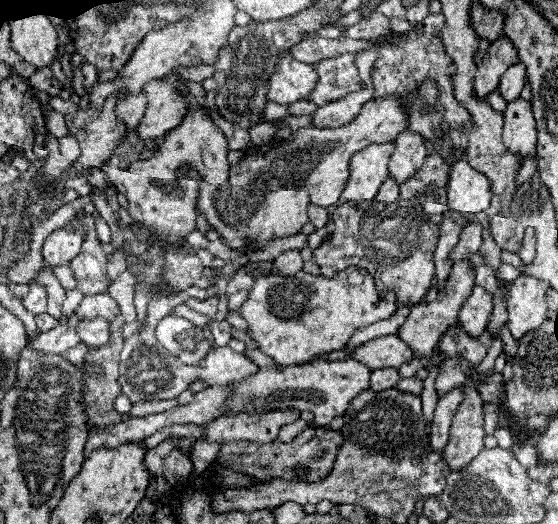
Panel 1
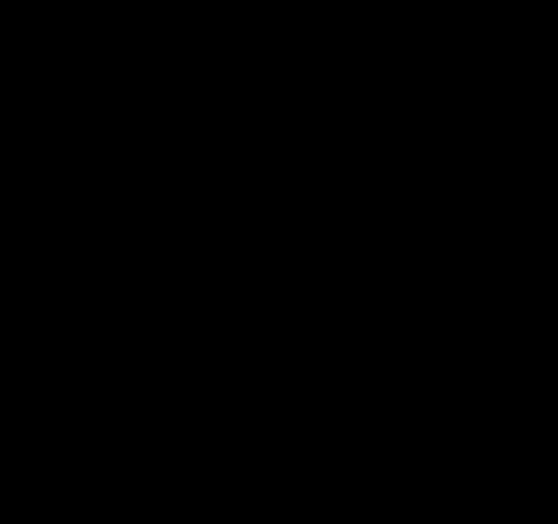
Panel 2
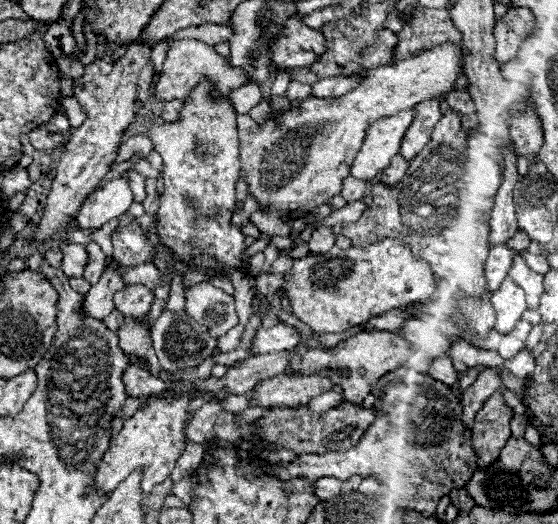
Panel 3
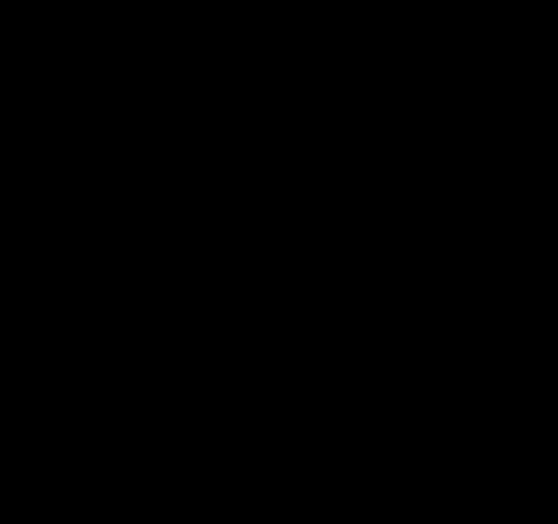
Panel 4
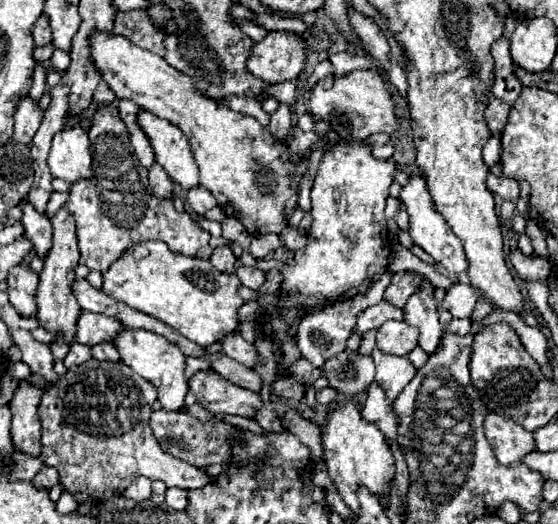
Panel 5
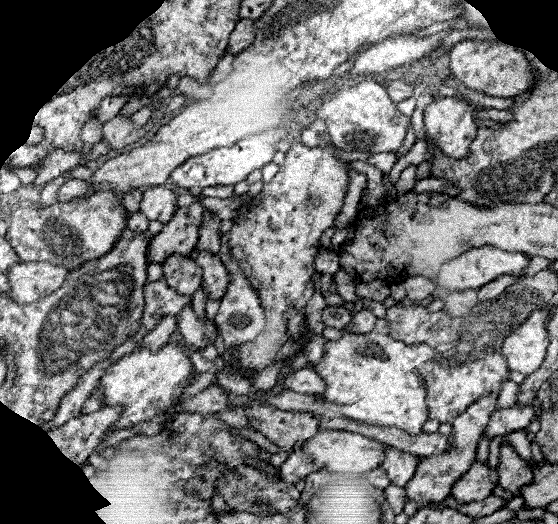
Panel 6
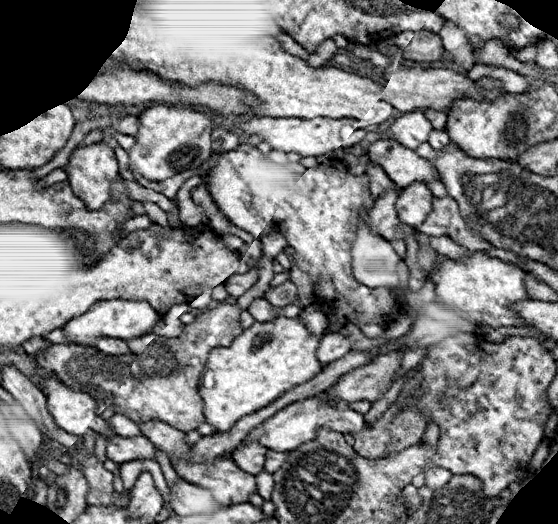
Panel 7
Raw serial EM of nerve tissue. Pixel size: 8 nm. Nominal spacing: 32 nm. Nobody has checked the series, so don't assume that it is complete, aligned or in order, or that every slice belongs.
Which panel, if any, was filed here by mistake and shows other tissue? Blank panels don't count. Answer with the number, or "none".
none

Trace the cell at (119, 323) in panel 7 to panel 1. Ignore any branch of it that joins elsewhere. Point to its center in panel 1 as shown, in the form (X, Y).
(368, 170)

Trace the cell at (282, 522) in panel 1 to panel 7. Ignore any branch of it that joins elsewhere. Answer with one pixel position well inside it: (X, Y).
(436, 479)

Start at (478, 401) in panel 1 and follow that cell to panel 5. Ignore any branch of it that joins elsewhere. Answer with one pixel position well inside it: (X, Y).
(26, 431)

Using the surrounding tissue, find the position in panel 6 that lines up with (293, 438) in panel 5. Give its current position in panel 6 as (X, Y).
(198, 416)

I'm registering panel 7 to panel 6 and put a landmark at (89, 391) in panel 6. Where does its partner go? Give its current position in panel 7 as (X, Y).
(543, 280)

